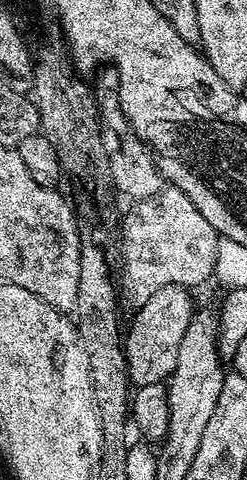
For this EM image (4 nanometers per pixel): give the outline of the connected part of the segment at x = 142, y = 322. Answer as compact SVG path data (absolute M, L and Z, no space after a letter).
M168 285L163 291L155 291L149 302L132 314L133 326L124 334L123 344L129 364L129 380L134 386L159 384L172 377L179 359L180 341L195 317L189 293L188 288Z

